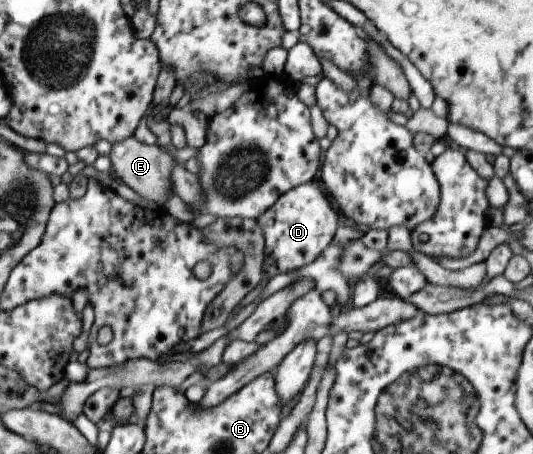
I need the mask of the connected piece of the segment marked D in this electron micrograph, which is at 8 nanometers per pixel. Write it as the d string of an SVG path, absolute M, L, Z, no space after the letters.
M313 181L291 188L279 196L255 222L264 240L264 259L261 272L266 277L271 274L287 273L307 266L317 258L331 242L335 228L341 223L341 217L331 208L331 201L325 196L319 185Z

